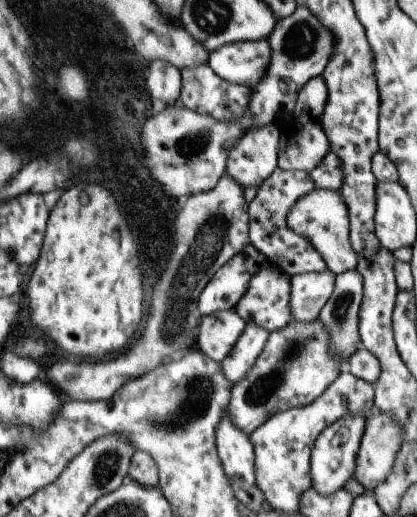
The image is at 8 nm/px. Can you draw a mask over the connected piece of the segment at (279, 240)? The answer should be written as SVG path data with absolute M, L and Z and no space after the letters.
M277 166L272 174L257 187L254 198L247 203L249 243L262 252L268 262L279 267L289 277L300 273L317 273L326 270L323 258L318 256L311 242L289 229L285 221L285 216L294 202L313 189L314 184L307 172L285 171Z

